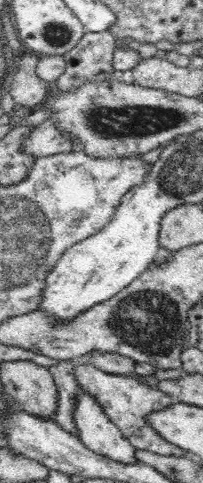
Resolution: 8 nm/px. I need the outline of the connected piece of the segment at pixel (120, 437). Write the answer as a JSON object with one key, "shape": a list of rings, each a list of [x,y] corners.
{"shape":[[[79,390],[74,410],[79,440],[93,453],[120,464],[135,464],[137,450],[104,414],[102,406],[86,392]]]}

